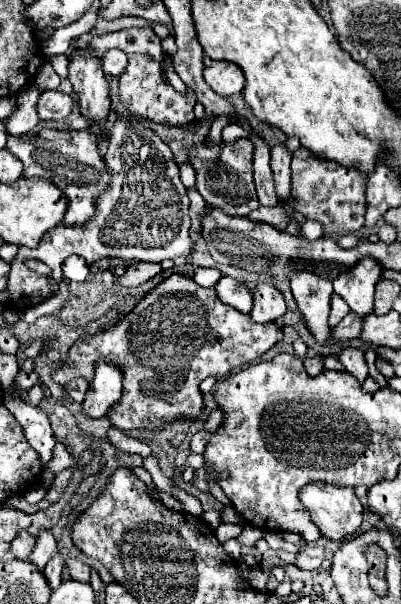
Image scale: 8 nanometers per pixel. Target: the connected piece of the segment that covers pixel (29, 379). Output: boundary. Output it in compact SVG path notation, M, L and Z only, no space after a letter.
M18 372L18 376L16 376L16 384L18 384L22 390L29 390L34 385L43 386L42 380L40 380L40 376L38 376L36 372L30 372L30 374L26 374L26 372Z

